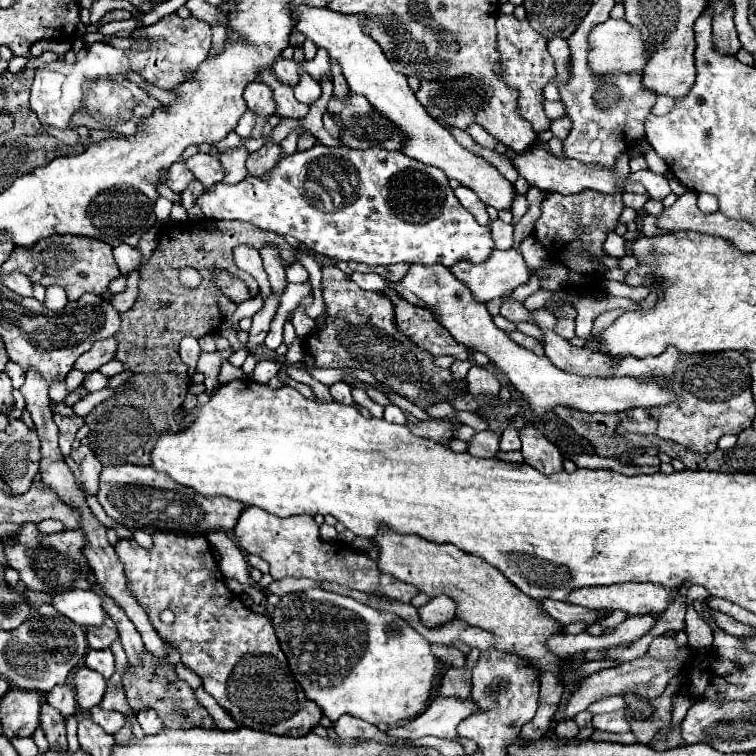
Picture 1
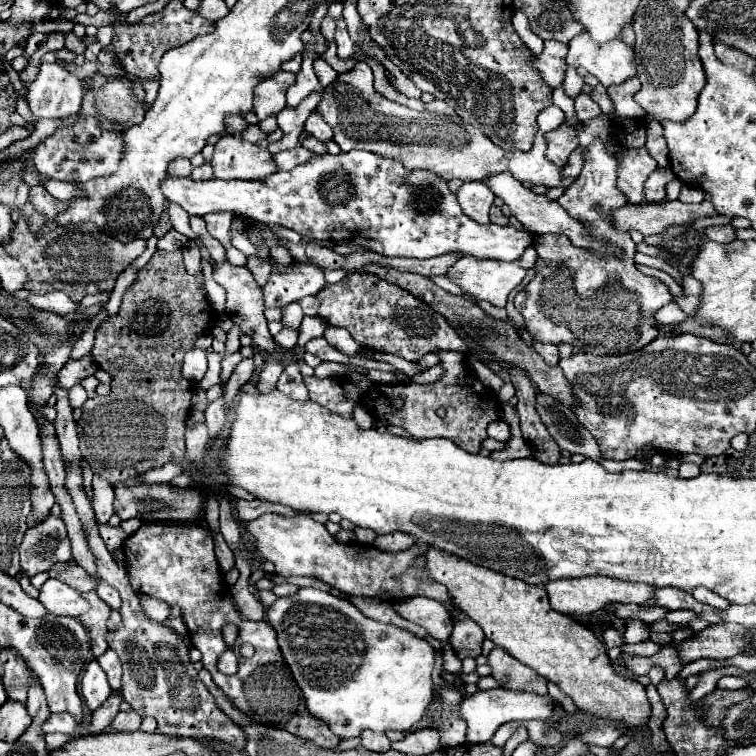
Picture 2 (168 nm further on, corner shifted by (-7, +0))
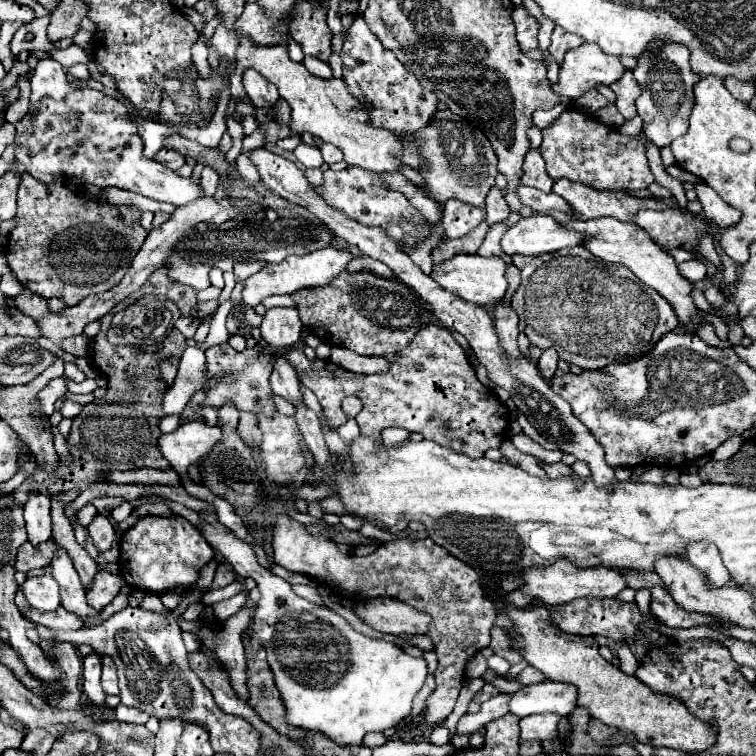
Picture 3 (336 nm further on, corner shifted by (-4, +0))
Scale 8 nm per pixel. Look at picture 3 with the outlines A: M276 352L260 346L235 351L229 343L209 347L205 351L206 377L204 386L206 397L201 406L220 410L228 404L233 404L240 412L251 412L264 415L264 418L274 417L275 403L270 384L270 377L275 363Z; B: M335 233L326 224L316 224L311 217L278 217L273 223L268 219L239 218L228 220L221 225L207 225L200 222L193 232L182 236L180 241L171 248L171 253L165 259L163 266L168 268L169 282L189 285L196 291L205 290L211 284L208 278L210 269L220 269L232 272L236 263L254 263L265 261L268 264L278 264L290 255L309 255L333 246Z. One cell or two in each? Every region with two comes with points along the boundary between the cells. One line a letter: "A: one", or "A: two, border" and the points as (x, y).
A: one
B: one

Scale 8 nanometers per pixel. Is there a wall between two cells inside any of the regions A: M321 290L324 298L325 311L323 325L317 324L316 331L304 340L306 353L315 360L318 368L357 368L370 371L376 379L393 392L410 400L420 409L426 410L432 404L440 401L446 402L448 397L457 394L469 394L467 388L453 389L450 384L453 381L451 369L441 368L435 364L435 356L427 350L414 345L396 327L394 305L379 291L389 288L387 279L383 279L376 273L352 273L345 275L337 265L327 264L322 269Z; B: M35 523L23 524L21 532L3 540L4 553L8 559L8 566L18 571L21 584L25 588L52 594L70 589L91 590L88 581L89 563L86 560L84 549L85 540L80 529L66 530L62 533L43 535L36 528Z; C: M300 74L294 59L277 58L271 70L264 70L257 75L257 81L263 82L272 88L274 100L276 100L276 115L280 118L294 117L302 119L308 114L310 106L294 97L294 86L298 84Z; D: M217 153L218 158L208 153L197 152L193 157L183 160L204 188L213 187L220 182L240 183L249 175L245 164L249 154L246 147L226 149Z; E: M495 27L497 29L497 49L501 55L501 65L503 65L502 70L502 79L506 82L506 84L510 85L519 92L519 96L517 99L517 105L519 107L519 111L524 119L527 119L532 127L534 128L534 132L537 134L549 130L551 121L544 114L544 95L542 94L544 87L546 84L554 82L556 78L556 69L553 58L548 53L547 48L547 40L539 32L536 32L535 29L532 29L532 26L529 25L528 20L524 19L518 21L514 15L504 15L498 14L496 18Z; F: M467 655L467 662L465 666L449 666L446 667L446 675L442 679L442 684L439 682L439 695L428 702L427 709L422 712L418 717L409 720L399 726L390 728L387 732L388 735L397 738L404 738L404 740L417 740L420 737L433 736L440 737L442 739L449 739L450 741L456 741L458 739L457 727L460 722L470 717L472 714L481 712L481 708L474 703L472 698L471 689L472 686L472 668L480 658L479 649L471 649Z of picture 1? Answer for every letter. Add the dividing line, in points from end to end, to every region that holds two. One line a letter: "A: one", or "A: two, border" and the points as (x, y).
A: two, border (346, 276), (362, 288), (378, 292)
B: one
C: two, border (271, 70), (271, 73), (277, 79), (293, 87)
D: two, border (217, 158), (225, 169), (223, 181)
E: one
F: two, border (438, 695), (455, 696), (460, 699), (465, 699), (468, 696), (471, 697)

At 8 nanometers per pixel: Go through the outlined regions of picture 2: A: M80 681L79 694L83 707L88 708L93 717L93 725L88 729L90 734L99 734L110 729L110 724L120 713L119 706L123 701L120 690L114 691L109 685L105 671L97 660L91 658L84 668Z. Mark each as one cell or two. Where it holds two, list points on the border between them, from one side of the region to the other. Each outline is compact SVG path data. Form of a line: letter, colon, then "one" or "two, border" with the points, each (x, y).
A: two, border (113, 690), (102, 704), (90, 713)

